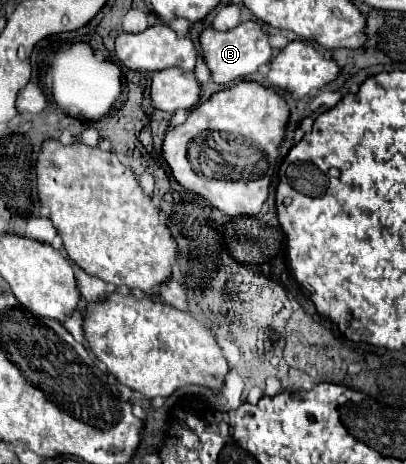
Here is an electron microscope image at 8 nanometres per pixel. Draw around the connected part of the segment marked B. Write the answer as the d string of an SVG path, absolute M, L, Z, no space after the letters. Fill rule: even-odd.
M243 22L233 30L219 32L215 28L205 28L201 34L201 48L205 62L211 70L211 78L217 84L229 84L233 80L243 80L259 70L259 66L269 64L273 58L273 46L269 44L269 34L257 22Z

